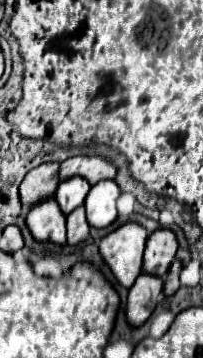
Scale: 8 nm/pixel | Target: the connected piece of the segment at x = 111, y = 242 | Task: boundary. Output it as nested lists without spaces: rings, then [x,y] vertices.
[[[125,222],[101,238],[101,254],[125,288],[131,288],[135,278],[141,274],[147,236],[147,230],[139,222]]]

